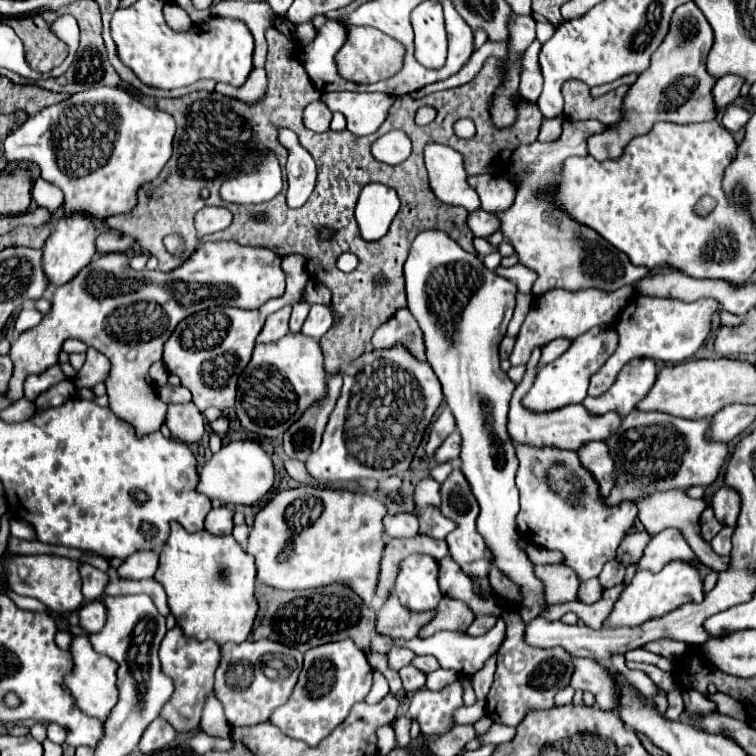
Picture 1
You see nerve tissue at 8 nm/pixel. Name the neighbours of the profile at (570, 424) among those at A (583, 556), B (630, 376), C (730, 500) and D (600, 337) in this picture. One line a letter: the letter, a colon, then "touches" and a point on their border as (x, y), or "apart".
A: touches (545, 446)
B: touches (599, 415)
C: apart
D: touches (549, 409)

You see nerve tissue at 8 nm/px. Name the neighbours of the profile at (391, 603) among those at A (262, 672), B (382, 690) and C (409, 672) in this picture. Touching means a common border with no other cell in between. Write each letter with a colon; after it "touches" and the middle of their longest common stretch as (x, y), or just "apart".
A: apart
B: apart
C: apart

